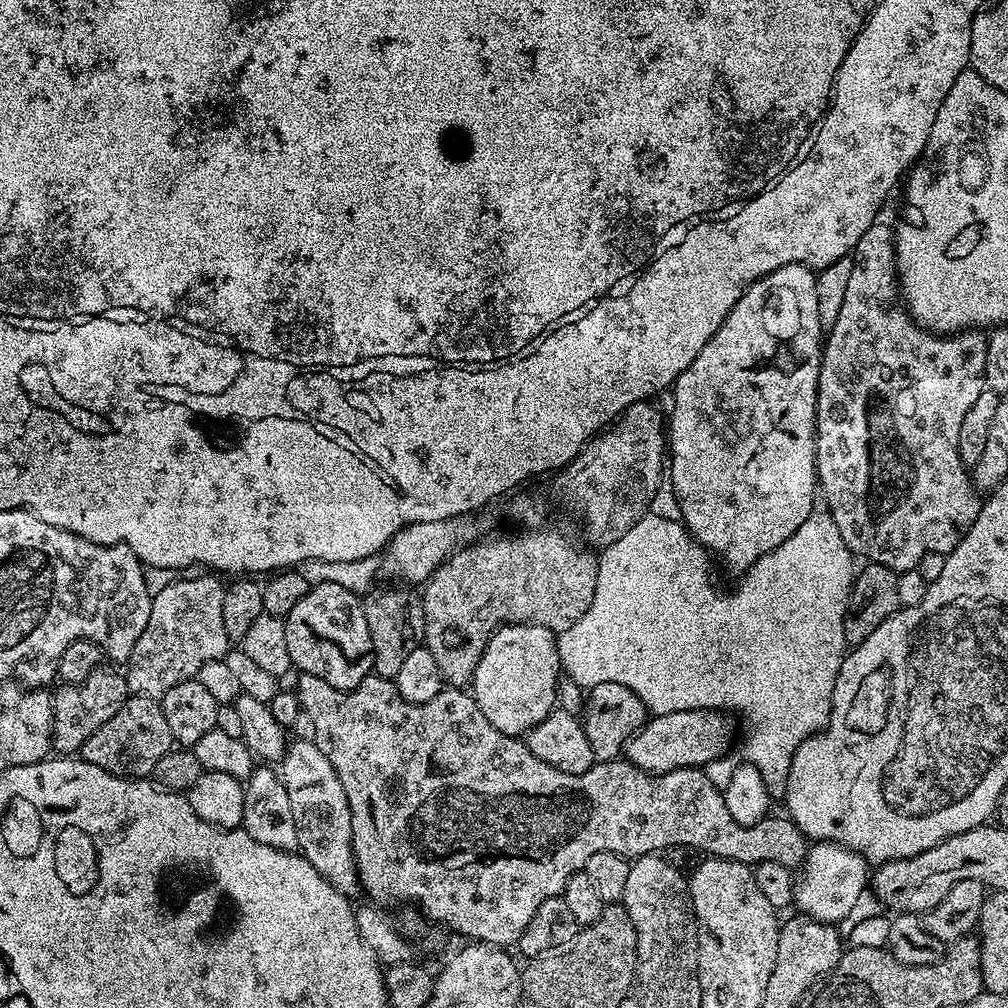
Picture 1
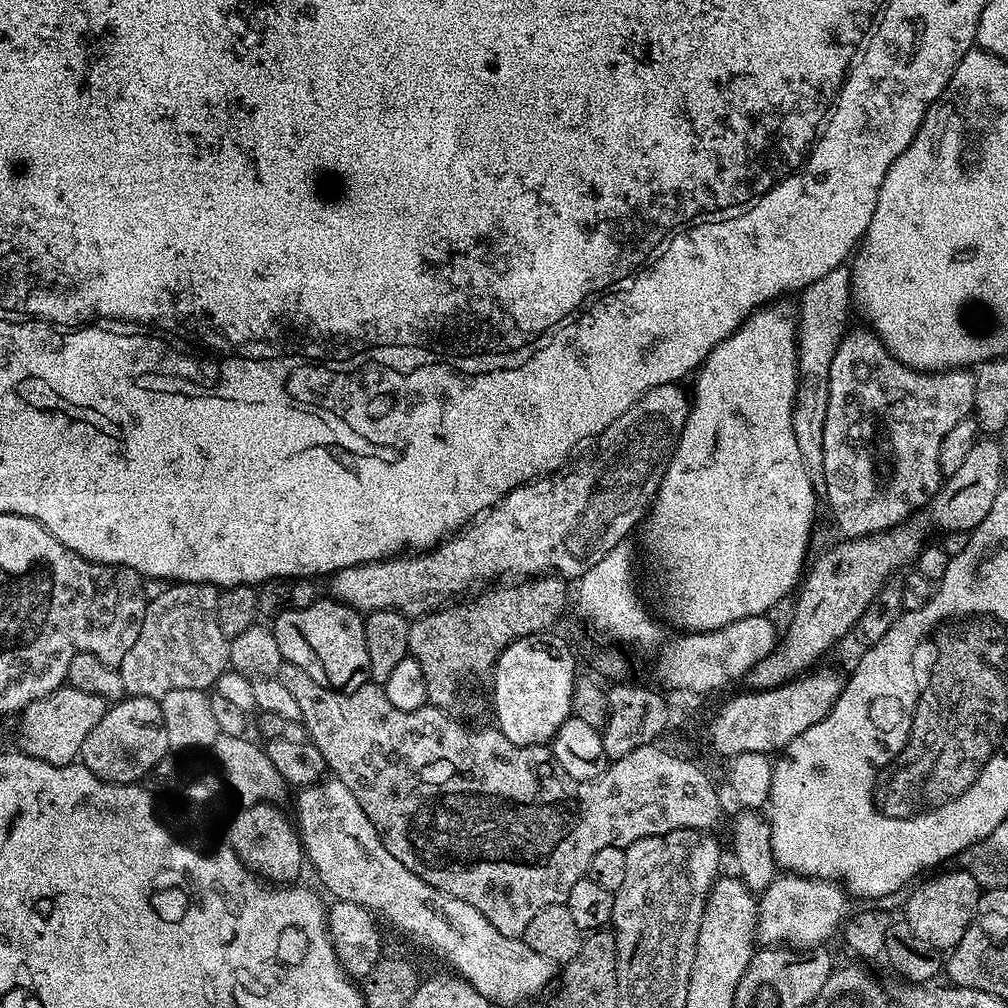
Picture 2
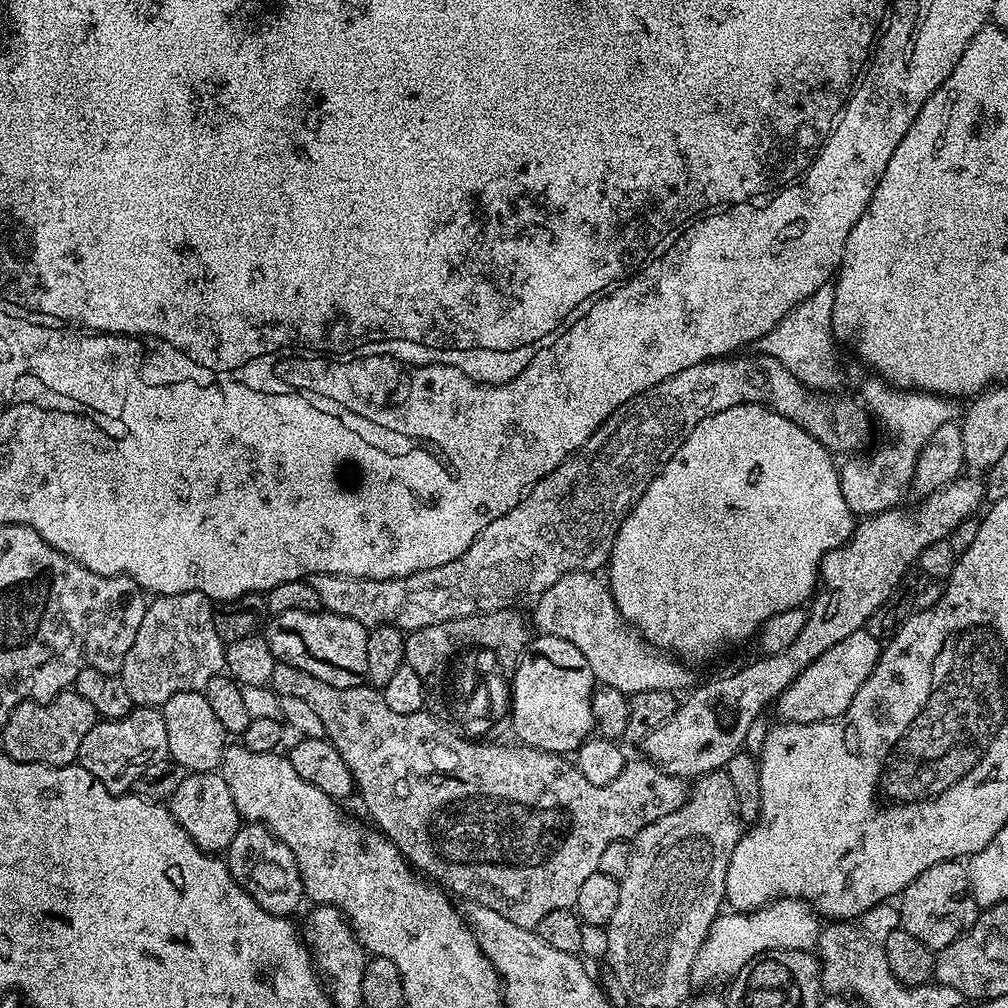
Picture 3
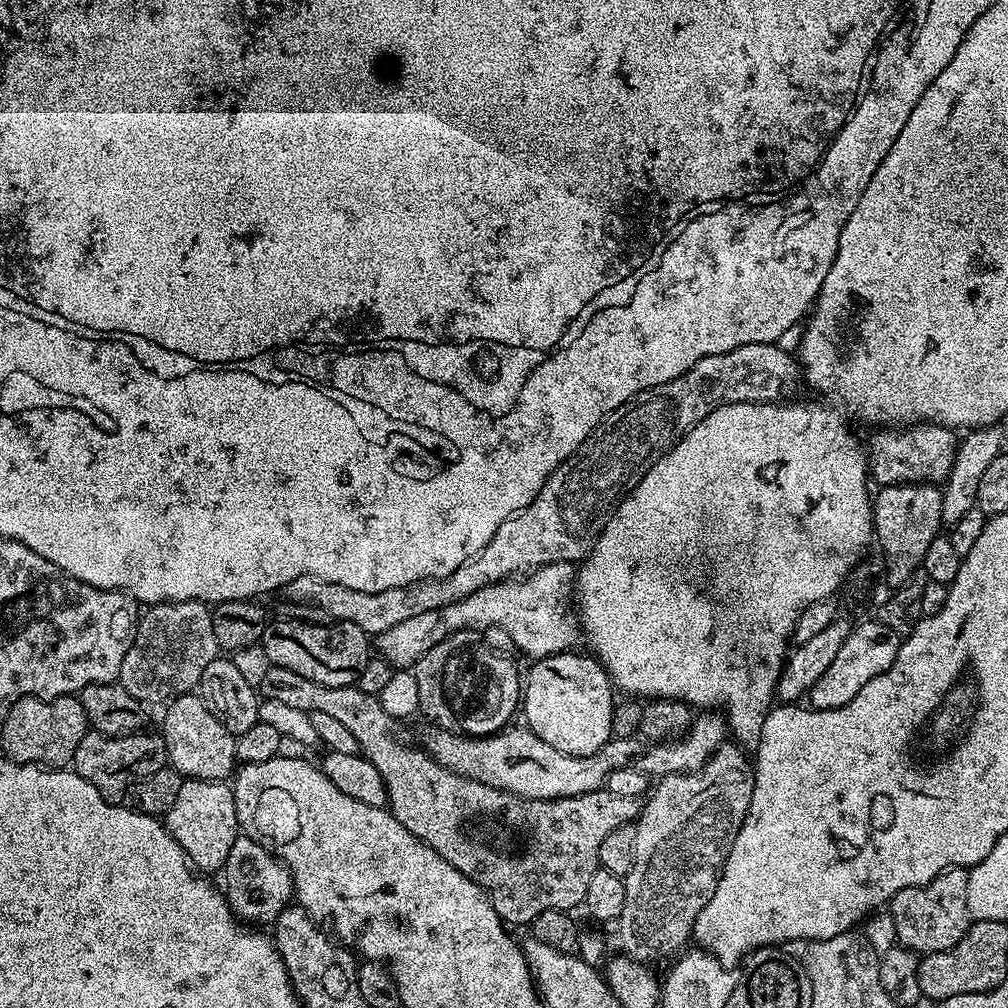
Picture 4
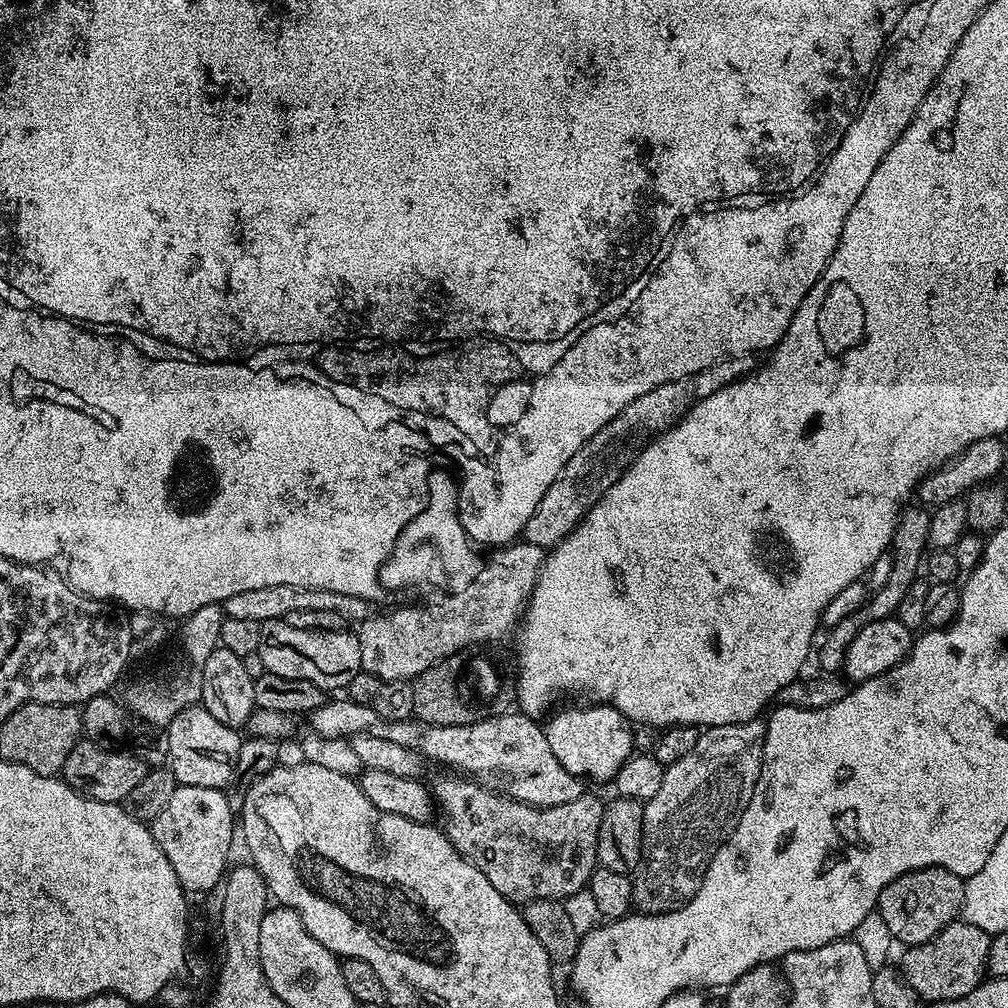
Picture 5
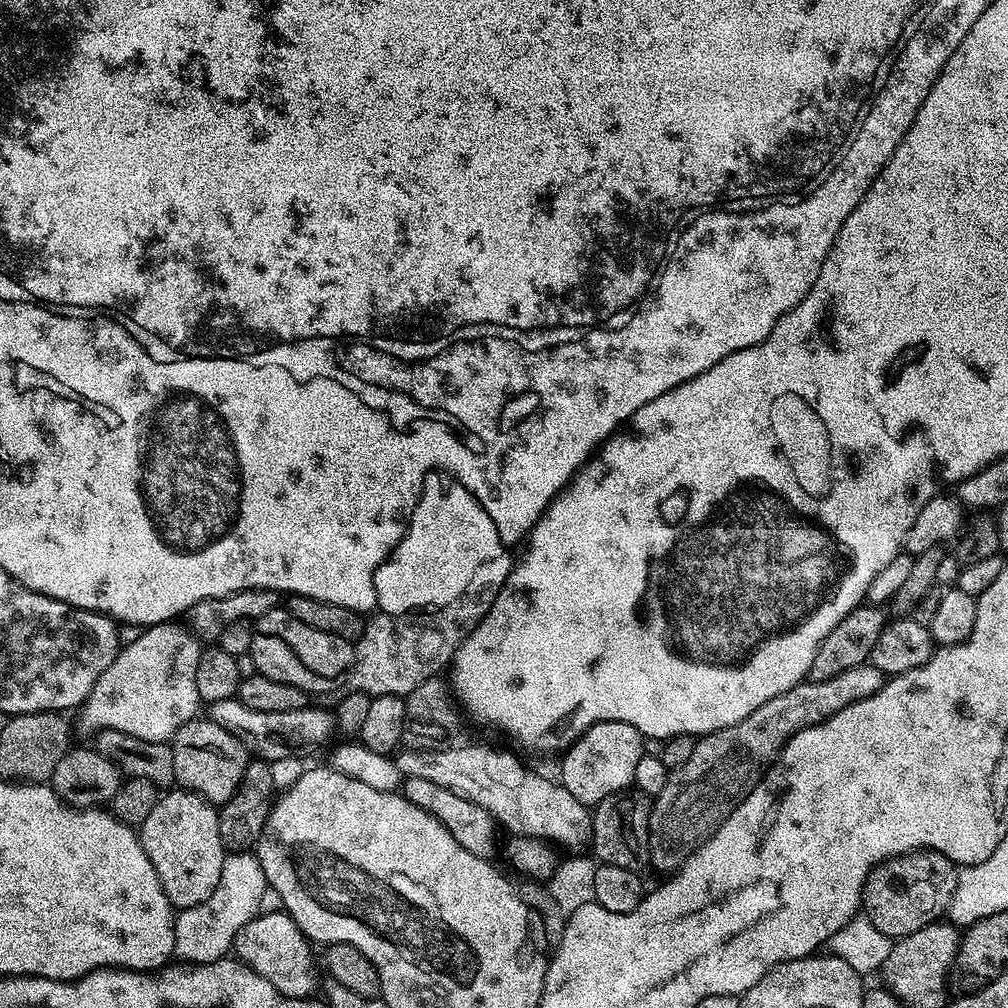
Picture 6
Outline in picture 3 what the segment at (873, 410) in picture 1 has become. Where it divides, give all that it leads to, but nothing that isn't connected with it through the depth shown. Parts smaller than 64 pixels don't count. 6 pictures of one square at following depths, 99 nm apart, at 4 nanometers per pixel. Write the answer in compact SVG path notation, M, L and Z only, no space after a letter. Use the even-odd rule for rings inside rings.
M883 378L872 379L876 380L866 381L864 389L858 392L859 399L873 417L880 416L893 439L869 456L853 455L838 468L842 498L846 498L846 506L850 506L852 513L860 518L885 512L887 508L897 507L901 503L904 491L907 493L912 487L914 466L918 462L918 454L922 454L922 446L926 446L926 438L930 438L938 426L953 423L962 412L961 405L956 405L959 403L947 396L901 390Z

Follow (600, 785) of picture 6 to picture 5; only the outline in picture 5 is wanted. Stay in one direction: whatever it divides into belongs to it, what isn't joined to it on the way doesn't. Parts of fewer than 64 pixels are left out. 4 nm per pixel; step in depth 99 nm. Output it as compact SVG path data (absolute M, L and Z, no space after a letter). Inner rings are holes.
M596 702L588 707L592 708L568 708L546 724L550 750L554 750L554 758L558 758L570 774L589 781L615 781L624 763L634 755L633 725L611 704Z

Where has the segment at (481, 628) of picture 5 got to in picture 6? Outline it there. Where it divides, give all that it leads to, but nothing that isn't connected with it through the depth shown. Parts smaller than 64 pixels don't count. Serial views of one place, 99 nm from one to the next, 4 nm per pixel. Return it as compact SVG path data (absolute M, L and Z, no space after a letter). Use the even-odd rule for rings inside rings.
M476 596L476 600L464 600L464 604L453 603L456 608L452 608L452 612L444 611L444 616L436 615L434 610L429 611L432 620L373 615L373 620L369 619L365 623L364 633L354 644L356 656L350 669L351 687L371 697L382 694L407 697L422 682L443 673L443 668L447 669L451 665L458 646L472 635L468 624L480 616L480 608L484 608L484 596Z

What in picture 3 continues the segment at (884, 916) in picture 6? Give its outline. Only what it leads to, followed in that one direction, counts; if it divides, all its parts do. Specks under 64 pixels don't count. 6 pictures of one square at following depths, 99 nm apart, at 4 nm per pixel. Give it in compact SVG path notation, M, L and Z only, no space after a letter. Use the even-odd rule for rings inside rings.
M947 860L922 870L898 897L900 927L928 948L939 950L963 936L978 915L978 905L968 888L968 870L960 860Z

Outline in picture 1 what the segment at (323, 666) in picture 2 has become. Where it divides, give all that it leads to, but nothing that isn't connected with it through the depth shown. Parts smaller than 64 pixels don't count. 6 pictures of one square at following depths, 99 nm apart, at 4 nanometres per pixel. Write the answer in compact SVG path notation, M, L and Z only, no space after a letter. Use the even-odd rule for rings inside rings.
M332 582L312 586L306 596L287 616L283 617L286 626L286 650L290 650L293 665L300 672L314 674L314 678L322 678L322 682L330 682L343 692L356 688L373 671L372 643L370 642L370 626L366 626L366 614L361 597L357 593L346 590Z

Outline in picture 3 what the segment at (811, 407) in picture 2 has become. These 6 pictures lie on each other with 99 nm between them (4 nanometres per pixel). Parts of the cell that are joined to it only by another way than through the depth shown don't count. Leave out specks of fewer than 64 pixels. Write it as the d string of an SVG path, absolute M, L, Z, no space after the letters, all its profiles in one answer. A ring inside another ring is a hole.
M827 284L804 299L778 322L774 330L768 331L757 340L755 349L759 355L776 358L799 381L816 391L835 389L838 382L838 342L833 332L835 287ZM838 349L838 350L837 350Z

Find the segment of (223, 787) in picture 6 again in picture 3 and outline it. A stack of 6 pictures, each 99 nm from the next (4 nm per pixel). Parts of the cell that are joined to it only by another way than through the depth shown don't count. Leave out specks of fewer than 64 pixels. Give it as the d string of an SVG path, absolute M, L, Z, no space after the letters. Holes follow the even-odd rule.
M179 692L162 705L166 722L168 754L173 764L181 764L185 773L215 772L220 767L226 747L222 722L214 714L203 692Z

